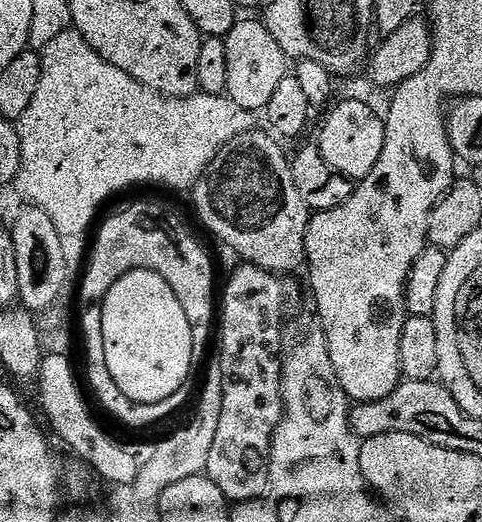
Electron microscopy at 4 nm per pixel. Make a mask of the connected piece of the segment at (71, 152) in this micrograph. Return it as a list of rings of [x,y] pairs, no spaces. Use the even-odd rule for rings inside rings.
[[[70,29],[59,33],[51,45],[47,45],[45,50],[40,52],[43,73],[39,77],[39,89],[35,92],[35,101],[31,101],[27,113],[16,120],[19,141],[21,142],[21,164],[17,174],[16,188],[28,198],[26,199],[32,206],[39,207],[47,213],[47,217],[54,222],[55,229],[64,239],[71,239],[83,234],[91,225],[96,217],[101,205],[111,196],[133,187],[136,183],[162,183],[165,187],[174,187],[177,191],[188,192],[197,186],[197,182],[209,170],[215,158],[222,149],[229,144],[235,137],[243,133],[254,130],[254,112],[247,109],[239,109],[235,101],[231,101],[228,95],[189,95],[186,99],[176,99],[170,95],[161,95],[158,91],[152,91],[150,87],[144,87],[135,77],[123,73],[115,65],[111,65],[75,29]]]

